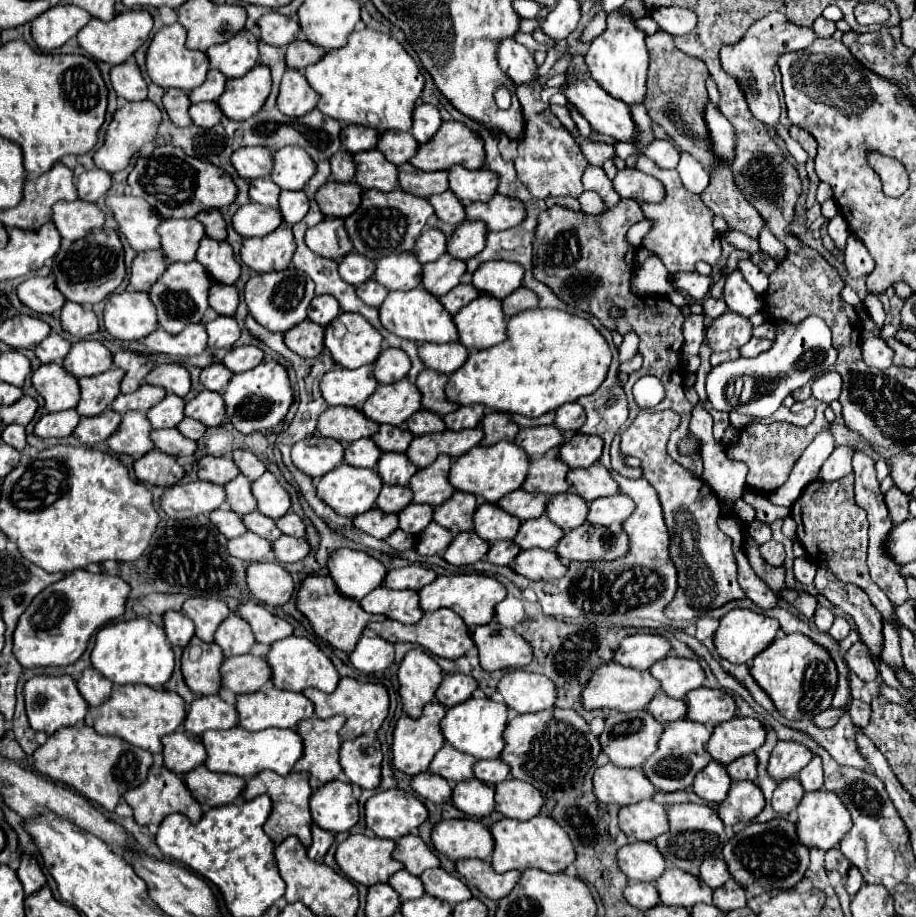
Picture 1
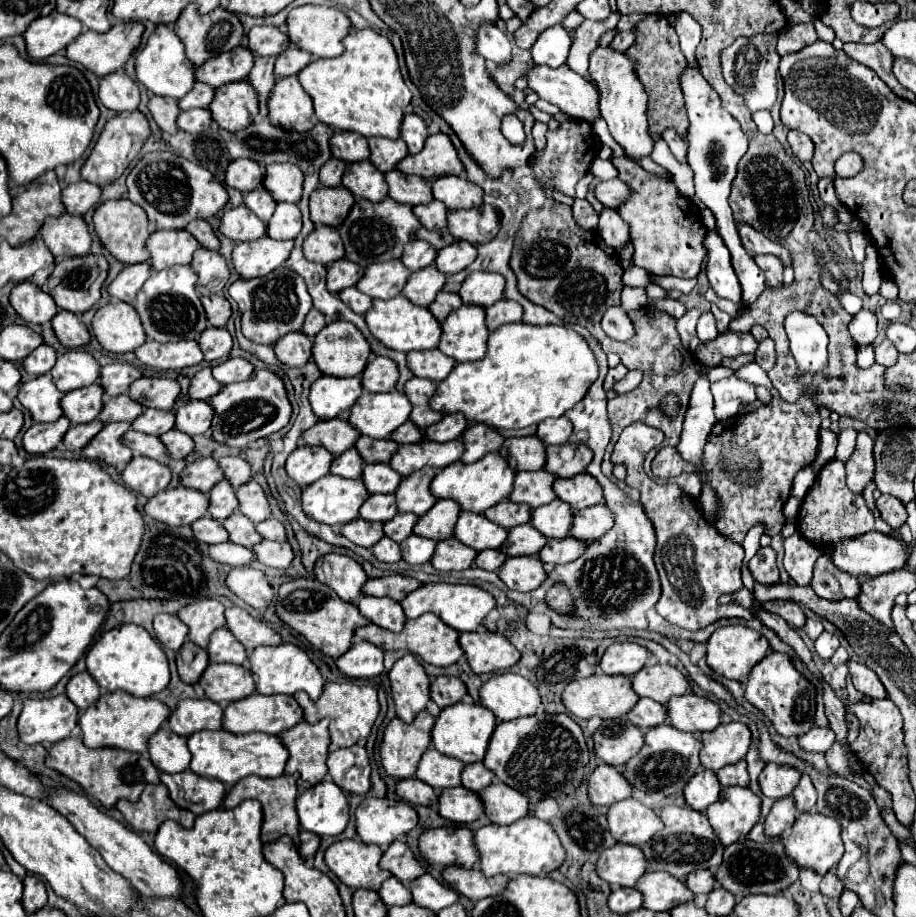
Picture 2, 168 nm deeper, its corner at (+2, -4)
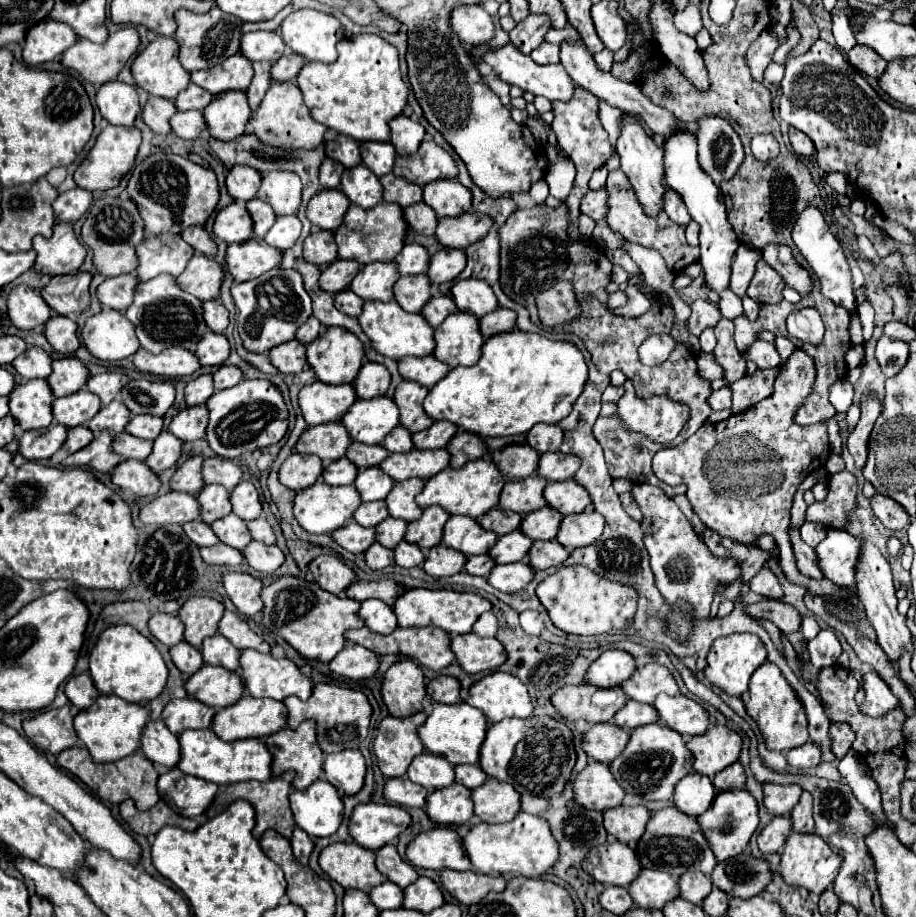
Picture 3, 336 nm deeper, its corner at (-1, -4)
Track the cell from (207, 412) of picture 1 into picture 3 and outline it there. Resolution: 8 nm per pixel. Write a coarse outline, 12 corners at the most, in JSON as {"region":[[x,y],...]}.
{"region":[[204,406],[180,410],[168,430],[182,442],[204,438]]}

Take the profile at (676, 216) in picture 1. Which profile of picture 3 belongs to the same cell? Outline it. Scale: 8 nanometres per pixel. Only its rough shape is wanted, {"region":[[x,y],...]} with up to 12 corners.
{"region":[[622,170],[608,174],[608,226],[676,274],[698,260],[684,226],[648,218]]}

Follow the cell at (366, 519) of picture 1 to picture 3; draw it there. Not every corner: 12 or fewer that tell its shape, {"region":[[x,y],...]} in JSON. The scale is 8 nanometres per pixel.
{"region":[[356,522],[332,532],[348,552],[362,554],[374,542],[374,530]]}

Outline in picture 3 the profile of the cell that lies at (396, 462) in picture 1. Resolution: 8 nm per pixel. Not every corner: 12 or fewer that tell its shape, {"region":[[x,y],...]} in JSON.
{"region":[[378,466],[358,472],[362,502],[384,500],[394,480]]}

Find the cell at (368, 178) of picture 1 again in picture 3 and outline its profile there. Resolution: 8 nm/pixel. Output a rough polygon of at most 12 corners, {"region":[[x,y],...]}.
{"region":[[364,164],[344,170],[340,190],[352,204],[382,200],[380,180]]}

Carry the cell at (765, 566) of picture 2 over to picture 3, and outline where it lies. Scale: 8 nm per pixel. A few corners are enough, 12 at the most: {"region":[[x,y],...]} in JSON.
{"region":[[762,568],[752,578],[750,590],[768,598],[782,600],[776,576]]}

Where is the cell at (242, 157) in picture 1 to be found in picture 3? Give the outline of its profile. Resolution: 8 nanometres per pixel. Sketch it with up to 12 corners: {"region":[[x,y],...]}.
{"region":[[234,166],[226,176],[234,200],[252,200],[260,174],[250,166]]}

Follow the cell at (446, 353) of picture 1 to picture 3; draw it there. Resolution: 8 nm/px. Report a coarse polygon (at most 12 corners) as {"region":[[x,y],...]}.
{"region":[[432,354],[402,358],[404,380],[432,388],[448,374],[448,366]]}

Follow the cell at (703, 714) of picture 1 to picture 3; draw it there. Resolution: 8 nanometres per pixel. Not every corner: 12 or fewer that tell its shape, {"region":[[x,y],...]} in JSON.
{"region":[[678,694],[654,700],[658,722],[688,736],[704,734],[708,712]]}

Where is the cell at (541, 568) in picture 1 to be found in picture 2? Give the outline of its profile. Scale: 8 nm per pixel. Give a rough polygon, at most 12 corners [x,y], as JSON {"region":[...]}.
{"region":[[537,556],[507,558],[499,578],[511,590],[531,592],[545,582]]}

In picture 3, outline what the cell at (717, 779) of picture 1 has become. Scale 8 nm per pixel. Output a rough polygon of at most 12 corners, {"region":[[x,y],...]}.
{"region":[[698,772],[674,788],[674,806],[694,818],[706,812],[716,790]]}

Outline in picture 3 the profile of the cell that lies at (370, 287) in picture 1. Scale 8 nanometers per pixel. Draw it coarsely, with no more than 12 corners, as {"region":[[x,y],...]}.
{"region":[[352,290],[334,296],[334,306],[348,316],[358,316],[364,300]]}

